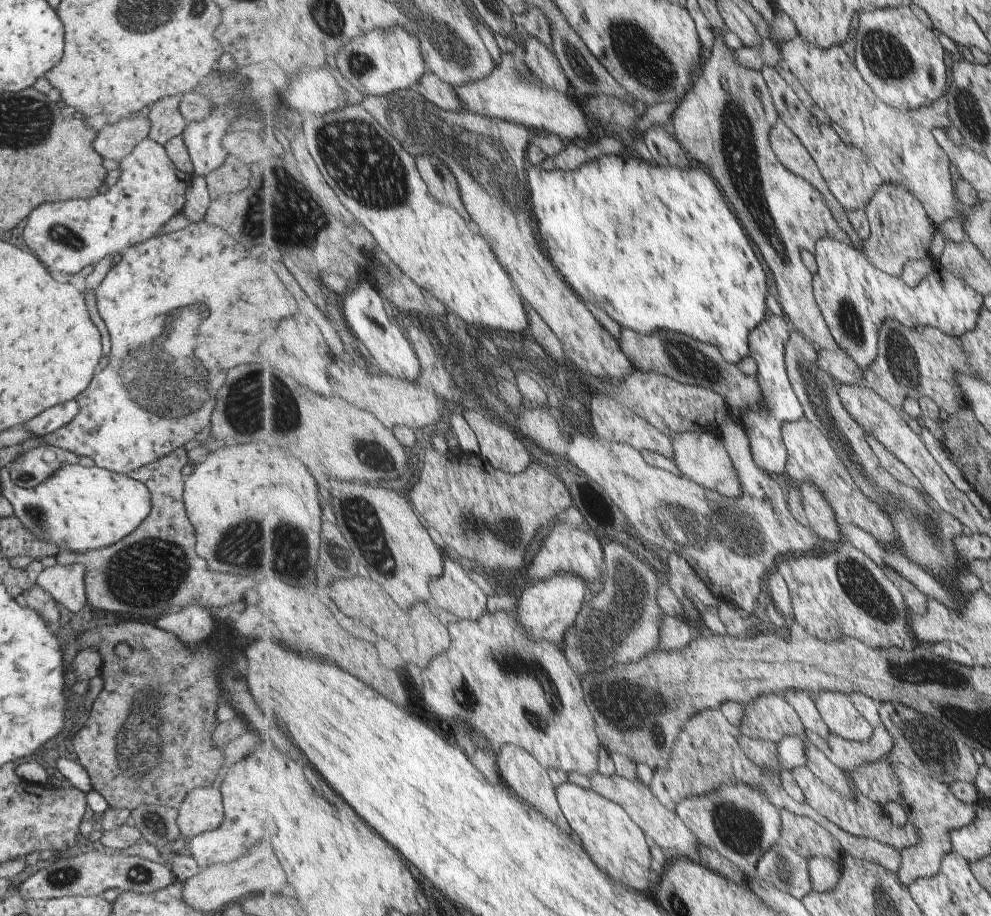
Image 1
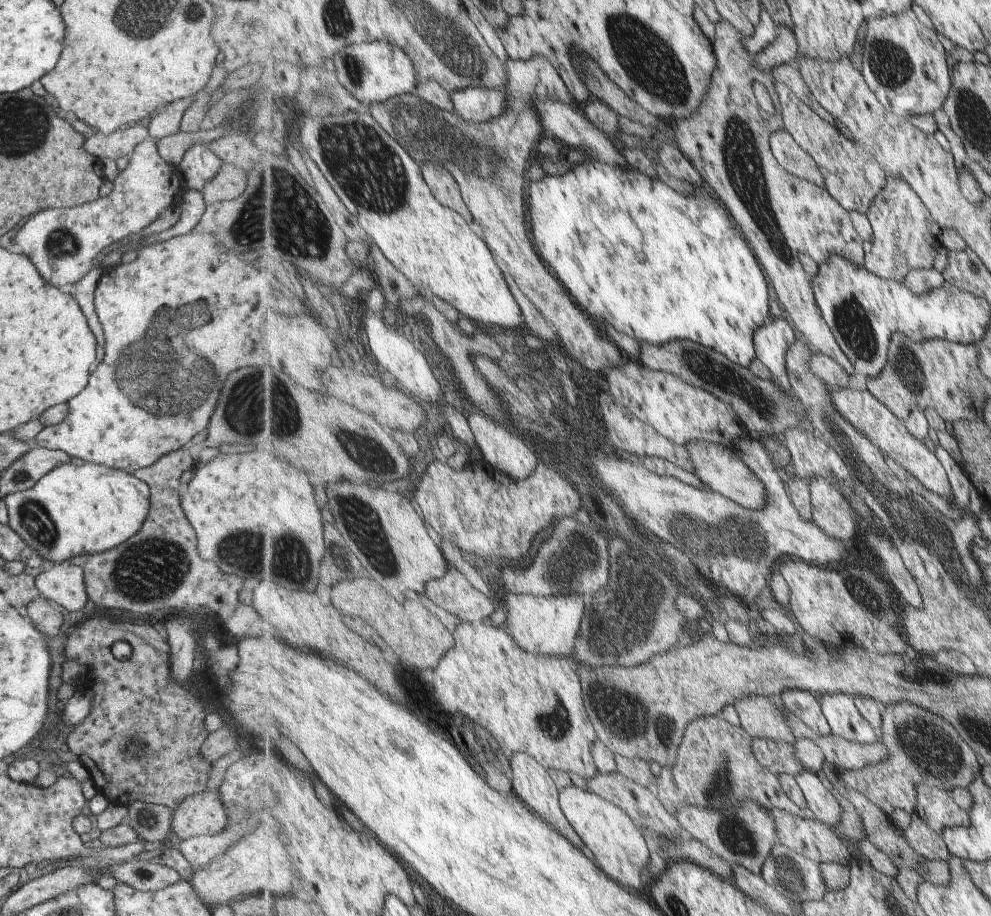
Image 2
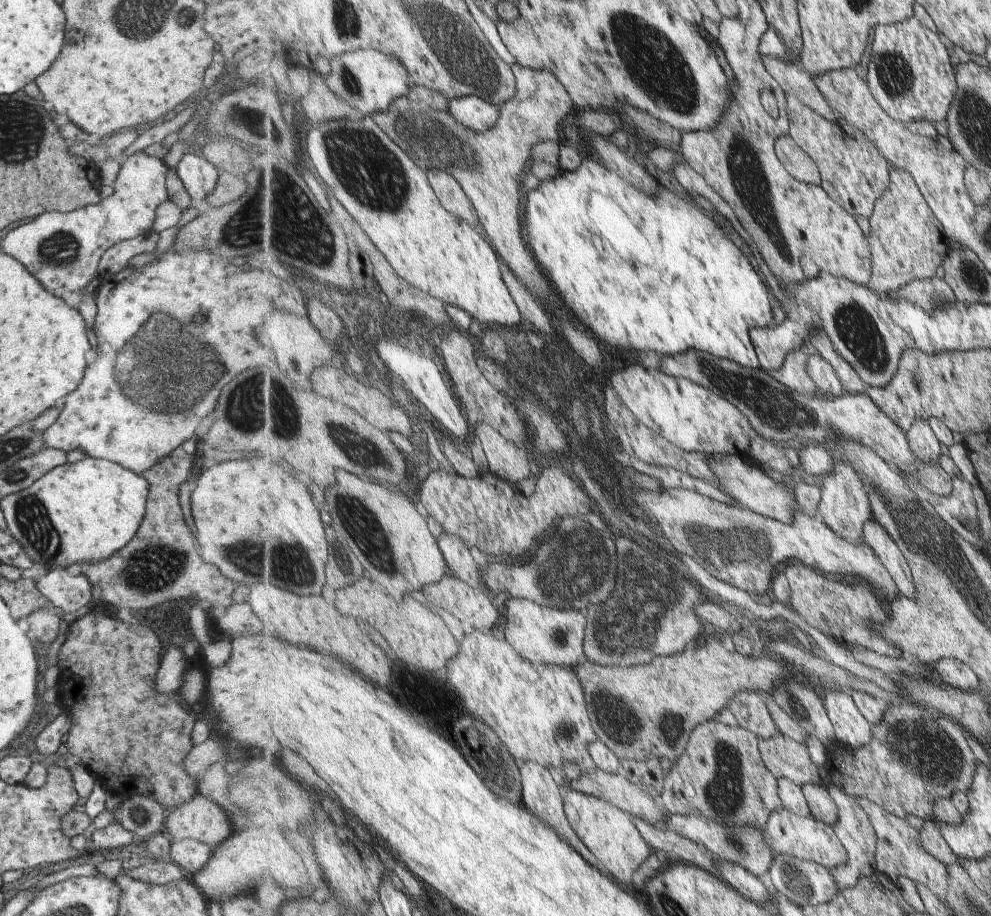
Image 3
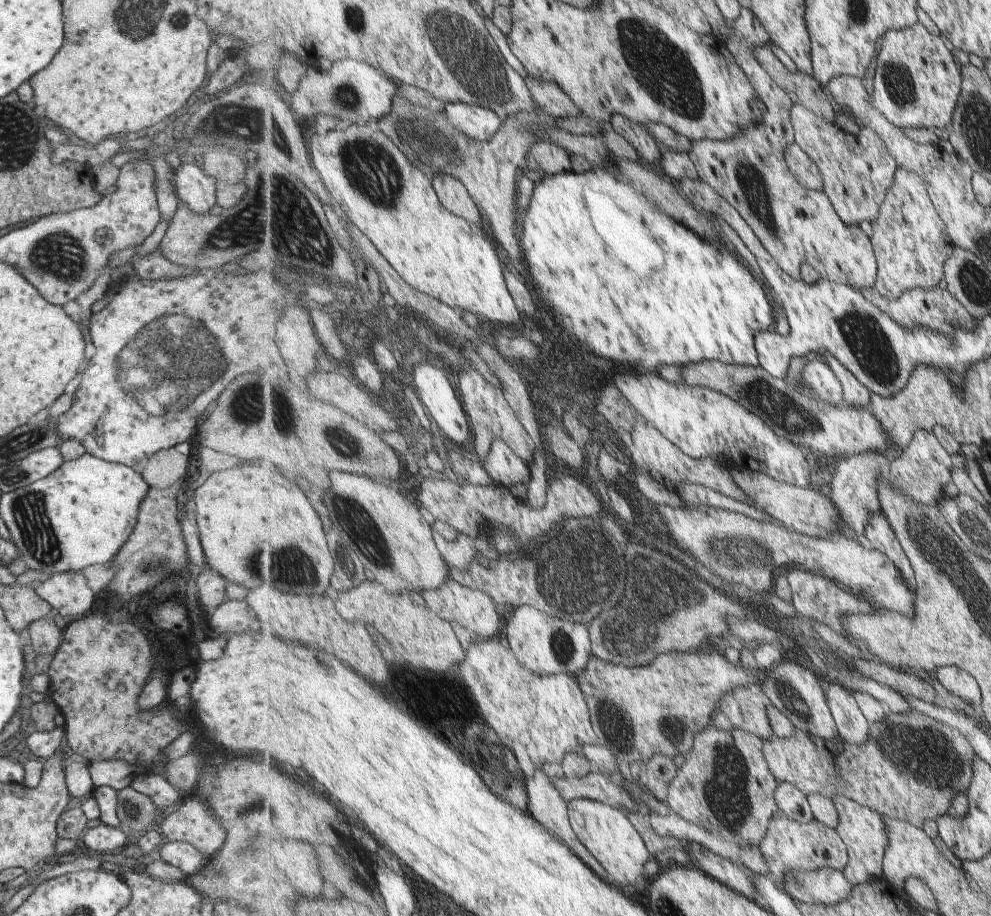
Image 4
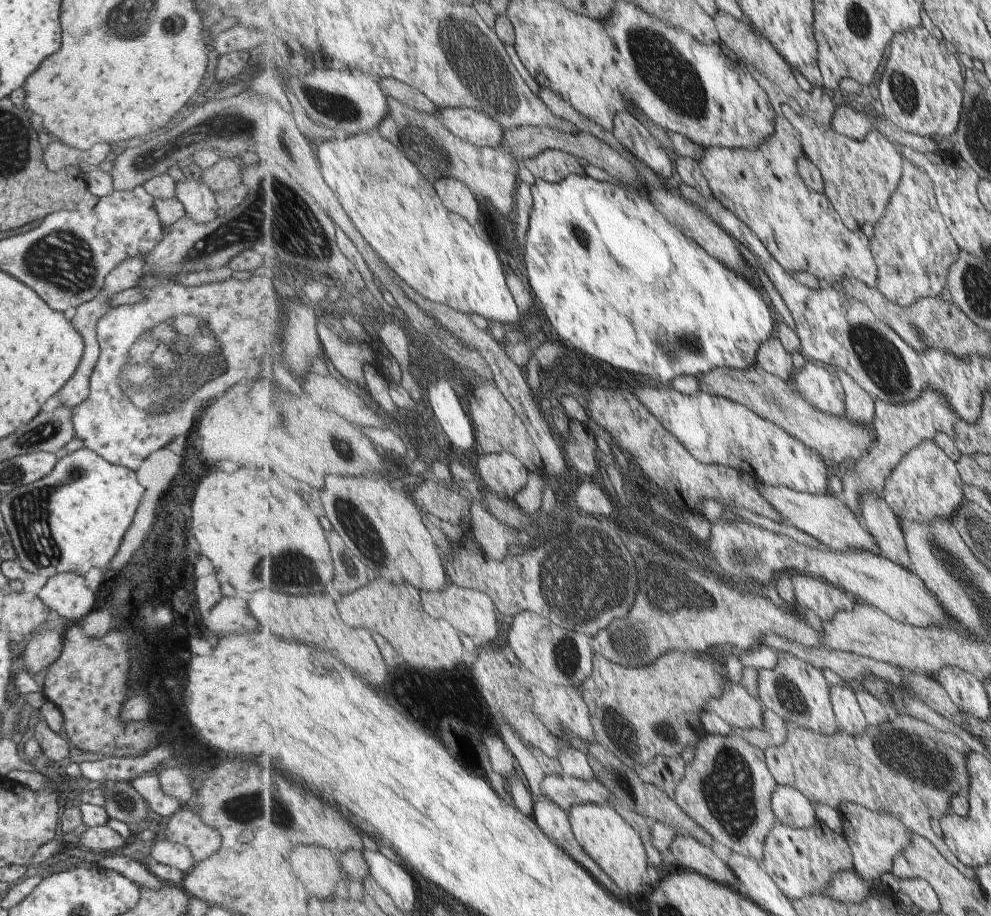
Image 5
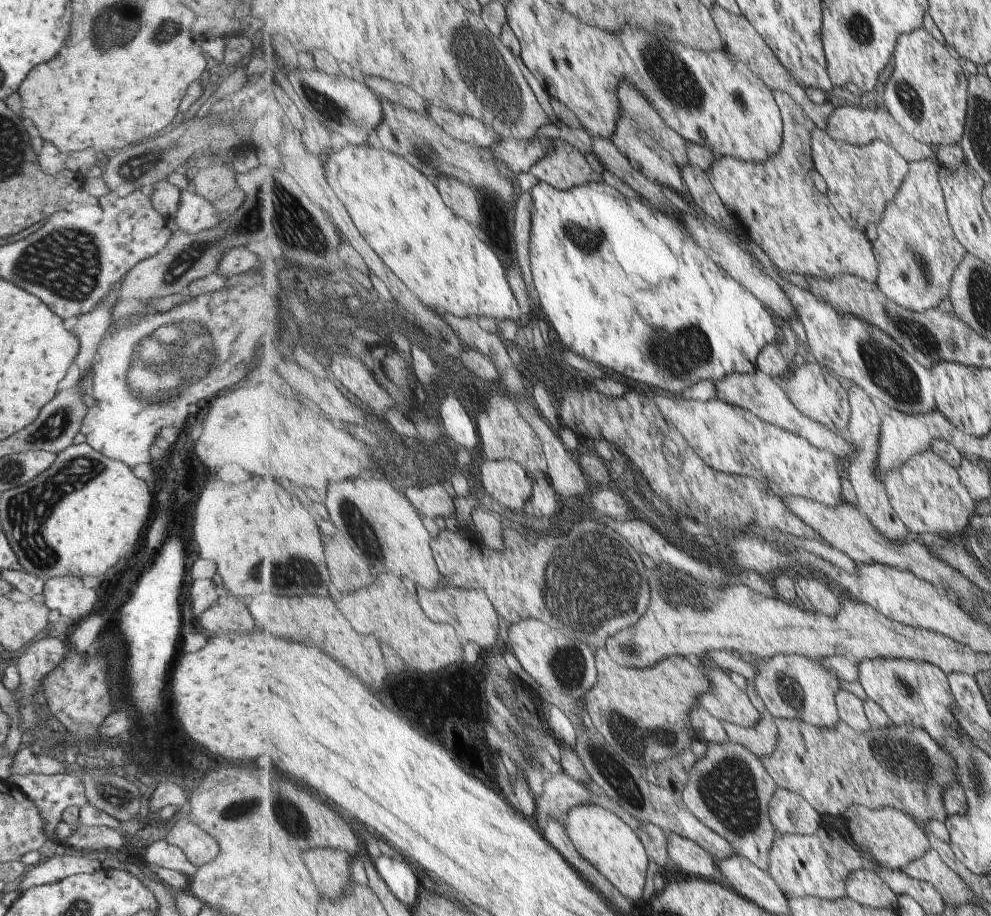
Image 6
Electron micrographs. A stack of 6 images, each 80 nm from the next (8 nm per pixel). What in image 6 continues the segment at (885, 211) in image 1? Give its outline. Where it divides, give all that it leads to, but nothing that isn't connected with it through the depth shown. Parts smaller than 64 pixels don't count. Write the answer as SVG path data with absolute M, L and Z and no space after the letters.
M935 157L910 162L909 174L883 221L876 226L877 238L872 242L880 268L878 288L891 301L917 313L936 308L948 296L955 266L965 257L964 247L955 238L945 216L937 170L939 163Z

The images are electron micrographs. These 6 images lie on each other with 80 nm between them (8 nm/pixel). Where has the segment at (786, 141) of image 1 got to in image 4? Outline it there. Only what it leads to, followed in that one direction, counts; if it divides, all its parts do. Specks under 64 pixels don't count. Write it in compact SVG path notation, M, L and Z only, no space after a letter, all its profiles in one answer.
M797 143L786 149L786 161L799 182L808 189L824 190L824 178L815 161Z

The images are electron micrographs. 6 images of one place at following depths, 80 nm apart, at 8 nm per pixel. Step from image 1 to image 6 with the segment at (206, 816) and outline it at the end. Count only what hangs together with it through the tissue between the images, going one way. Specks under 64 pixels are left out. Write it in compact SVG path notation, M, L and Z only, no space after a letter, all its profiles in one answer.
M183 812L172 818L173 825L164 841L175 845L196 869L211 862L218 853L218 844L211 836L198 829Z

